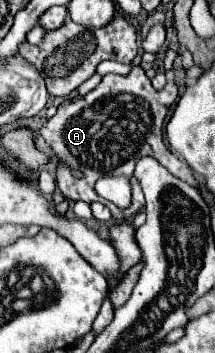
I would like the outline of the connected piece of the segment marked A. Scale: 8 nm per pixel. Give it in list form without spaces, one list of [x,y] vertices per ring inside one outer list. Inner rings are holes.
[[[137,66],[129,76],[117,76],[117,74],[107,74],[103,76],[101,84],[87,92],[85,96],[79,98],[69,98],[65,100],[57,114],[45,122],[41,128],[41,136],[49,144],[49,150],[53,158],[59,162],[57,168],[57,186],[61,194],[67,200],[83,200],[87,204],[91,202],[101,202],[107,206],[117,222],[123,222],[127,218],[133,218],[143,206],[145,206],[145,196],[141,190],[141,184],[137,178],[133,178],[133,170],[139,158],[151,156],[157,158],[161,166],[165,166],[175,178],[199,188],[193,172],[189,166],[179,160],[163,142],[163,126],[167,120],[169,110],[173,108],[177,100],[177,84],[169,78],[165,88],[159,92],[151,86],[151,80],[145,76],[143,68]],[[69,166],[83,170],[83,178],[75,178],[69,172]],[[101,176],[127,176],[131,178],[133,186],[133,202],[127,210],[117,208],[115,204],[107,202],[95,192],[95,182]]]

